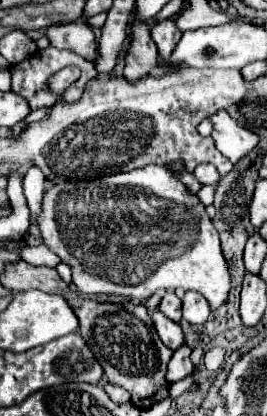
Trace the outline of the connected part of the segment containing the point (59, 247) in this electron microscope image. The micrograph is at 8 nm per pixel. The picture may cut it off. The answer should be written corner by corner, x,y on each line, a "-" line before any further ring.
146,165
142,169
134,169
128,173
116,173
116,175
106,175
106,177
98,177
96,181
84,181
84,183
58,183
52,185
44,191
44,199
42,199
42,211
36,217
36,225
40,229
42,241
44,245
48,245
66,265
70,265
72,269
72,283
78,287
80,293
86,295
120,295
120,297
128,297
128,299
138,299
144,301
150,295
154,295
158,289
192,289
192,291
200,291
212,309
218,309
220,305
226,303
228,299
228,291
230,291
230,273
226,267
226,259
222,255
220,249
220,239
218,233
210,221
210,217
206,215
204,205
200,203
200,199
190,193
184,183
166,167
160,165

